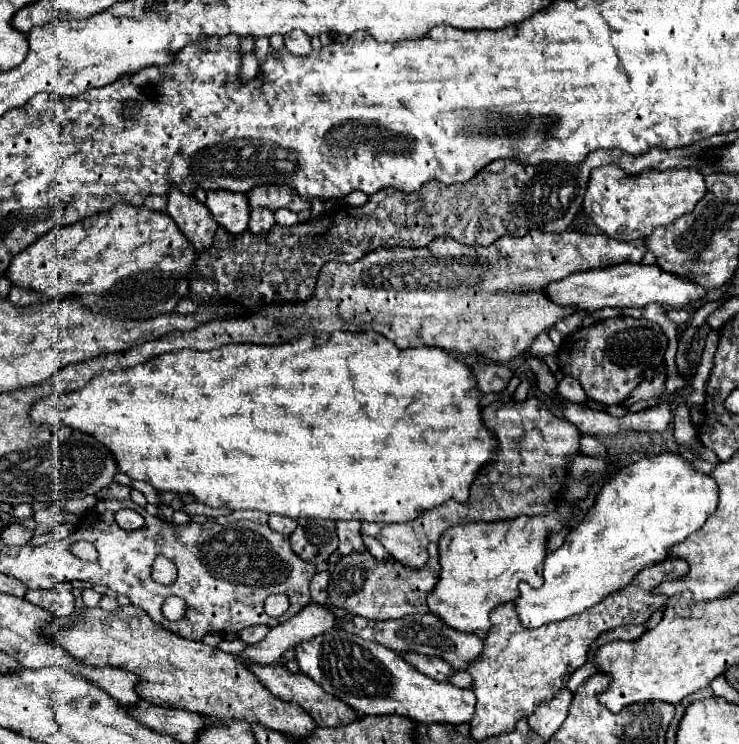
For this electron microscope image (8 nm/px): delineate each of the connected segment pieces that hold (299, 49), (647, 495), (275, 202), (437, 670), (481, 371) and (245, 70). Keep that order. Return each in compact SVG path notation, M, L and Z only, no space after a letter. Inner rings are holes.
M292 31L292 35L284 35L284 45L294 55L308 55L312 49L310 37L304 35L302 31Z
M680 453L656 455L650 459L640 459L638 463L620 469L598 493L596 505L586 513L584 521L570 531L560 551L546 557L546 581L540 589L532 589L520 583L520 597L514 601L520 621L528 629L540 625L562 621L588 607L600 603L606 595L624 589L644 567L662 563L670 549L684 541L690 533L698 531L718 507L718 485L712 475L694 469Z
M260 185L248 191L248 205L250 209L268 207L270 211L286 207L294 213L300 213L302 209L310 209L310 201L300 199L300 195L292 191L292 187L278 187L278 185Z
M408 653L408 655L402 655L408 663L414 663L414 667L436 679L436 681L450 681L450 677L454 675L454 669L452 665L448 665L444 659L434 659L434 657L426 657L426 655L416 655L416 653Z
M476 365L472 369L472 373L476 375L476 381L478 381L478 389L482 393L490 393L490 391L502 391L506 387L506 383L510 381L512 377L512 371L504 365L496 365L496 367L490 367L490 365Z
M256 49L244 53L244 63L242 63L242 77L250 79L260 71L260 61L256 57Z

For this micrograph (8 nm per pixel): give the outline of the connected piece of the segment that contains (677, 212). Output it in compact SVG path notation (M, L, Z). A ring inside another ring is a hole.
M610 163L592 169L584 195L584 211L608 237L632 241L650 237L656 227L670 225L684 213L690 213L704 195L706 183L698 169L646 169L638 175L630 175L620 165Z

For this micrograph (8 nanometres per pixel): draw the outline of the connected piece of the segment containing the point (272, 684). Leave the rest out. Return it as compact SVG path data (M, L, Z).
M276 663L276 665L266 665L266 667L262 667L262 665L252 665L250 667L254 673L256 673L256 677L270 689L270 693L272 695L276 695L276 697L280 697L280 699L284 699L284 701L294 701L294 703L298 703L314 721L316 721L316 725L318 727L338 727L338 725L348 725L348 723L352 723L352 721L356 721L356 719L360 719L360 715L356 713L356 711L352 711L352 707L348 707L344 701L340 701L340 699L336 699L334 695L328 695L318 683L314 683L308 675L302 675L302 673L290 673L284 665L280 665L280 663Z

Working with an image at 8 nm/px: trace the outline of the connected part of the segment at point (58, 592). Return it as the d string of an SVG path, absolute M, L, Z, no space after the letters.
M60 583L52 591L26 591L24 599L50 611L54 617L68 617L74 613L74 595L70 583Z

